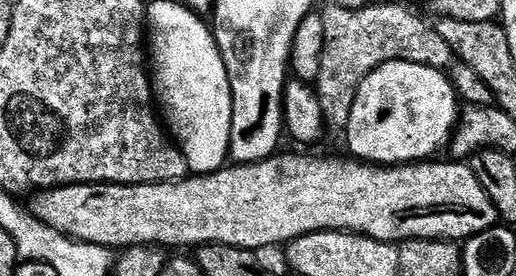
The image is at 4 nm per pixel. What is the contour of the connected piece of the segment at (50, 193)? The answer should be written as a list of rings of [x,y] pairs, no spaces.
[[[275,154],[267,160],[252,164],[235,164],[220,168],[216,172],[192,174],[183,180],[171,180],[165,184],[67,184],[61,188],[45,188],[37,191],[31,197],[30,210],[34,218],[38,218],[46,226],[58,230],[70,240],[81,240],[83,244],[97,244],[103,248],[123,250],[132,248],[135,244],[158,244],[168,250],[192,250],[202,244],[225,244],[235,248],[261,250],[272,248],[275,244],[287,246],[299,236],[311,232],[354,232],[358,236],[369,236],[387,244],[396,244],[406,240],[450,240],[463,242],[472,236],[482,234],[482,230],[495,228],[498,224],[496,208],[490,202],[490,194],[482,190],[482,182],[474,178],[474,170],[464,162],[452,164],[432,164],[436,162],[417,162],[415,164],[398,164],[395,166],[381,166],[366,164],[355,158],[335,160],[328,156],[323,160],[320,156],[282,156]]]

